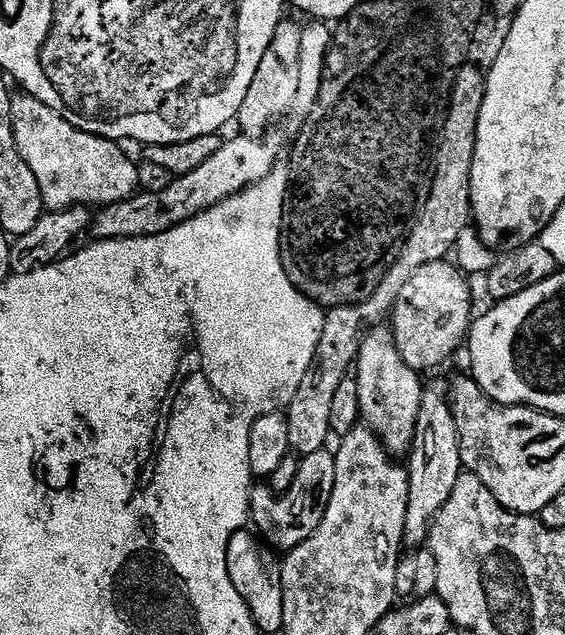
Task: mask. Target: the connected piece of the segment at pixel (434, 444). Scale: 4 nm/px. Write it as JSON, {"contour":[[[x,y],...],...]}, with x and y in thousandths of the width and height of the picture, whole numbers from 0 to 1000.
{"contour":[[[779,598],[752,609],[736,666],[736,688],[729,693],[729,709],[719,724],[722,802],[715,855],[724,865],[729,861],[729,866],[742,865],[756,852],[766,816],[775,809],[775,803],[782,803],[782,797],[789,797],[789,784],[804,778],[804,765],[811,765],[811,753],[818,746],[811,671],[804,665],[793,614],[795,606]]]}

